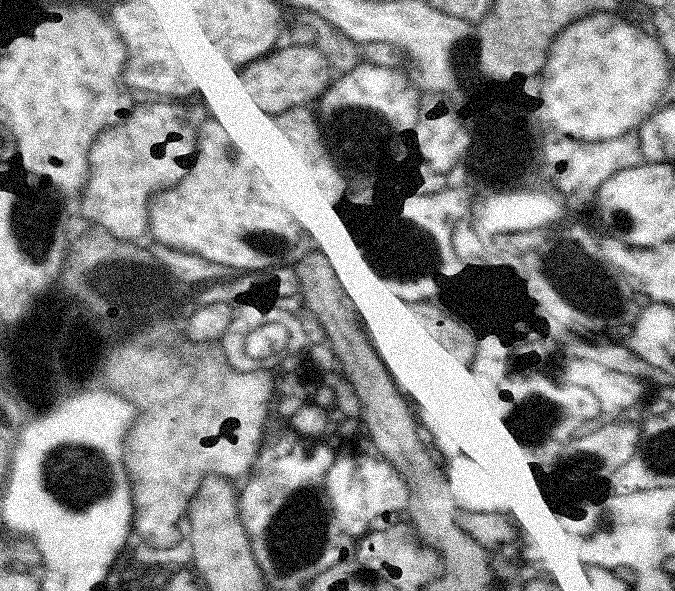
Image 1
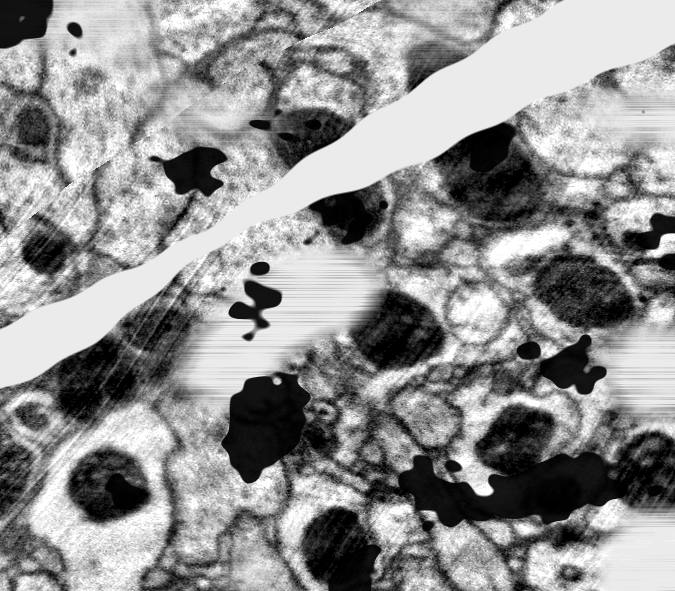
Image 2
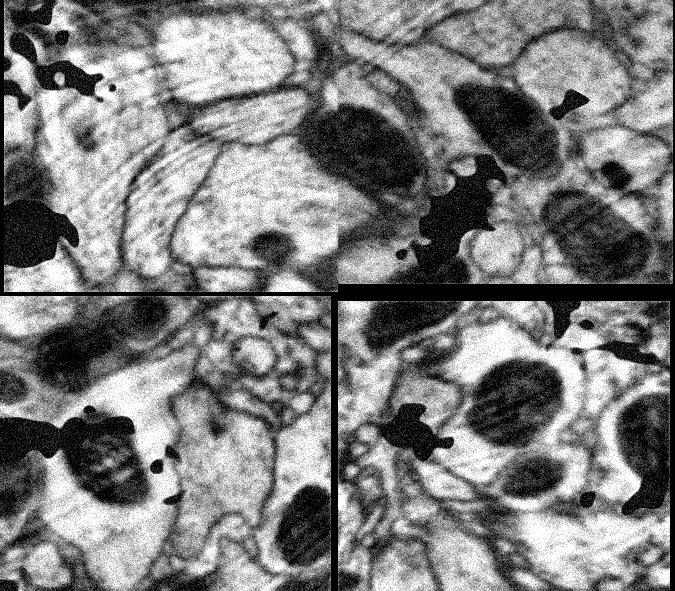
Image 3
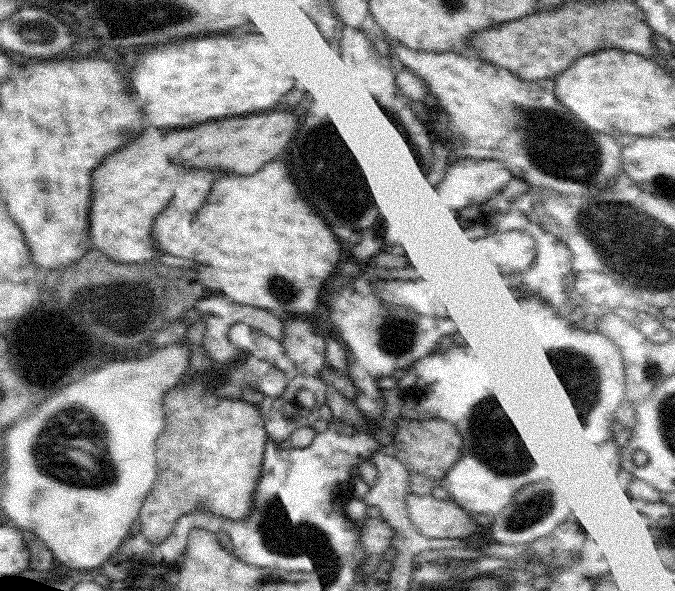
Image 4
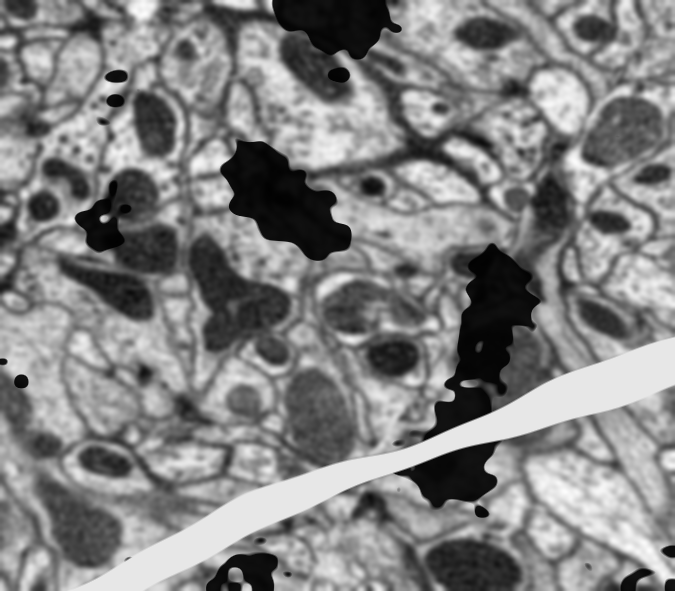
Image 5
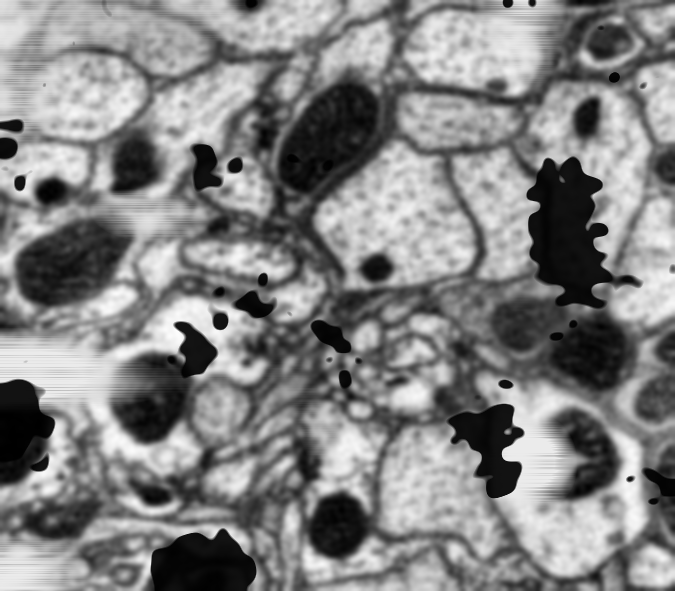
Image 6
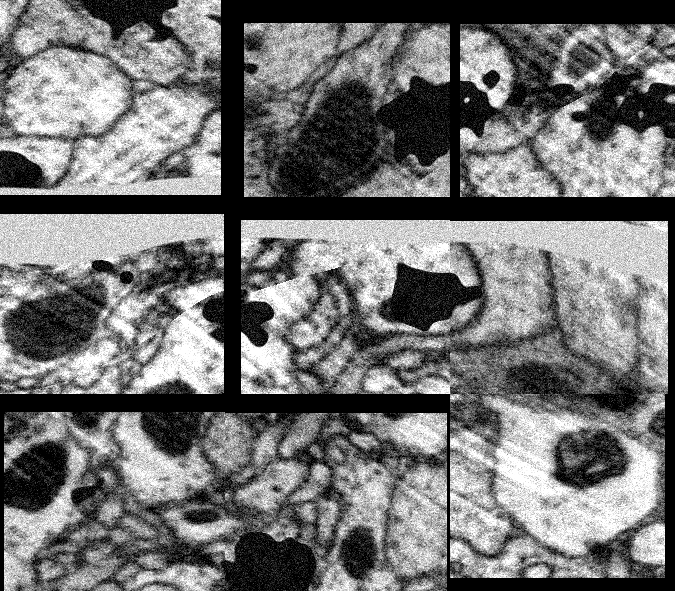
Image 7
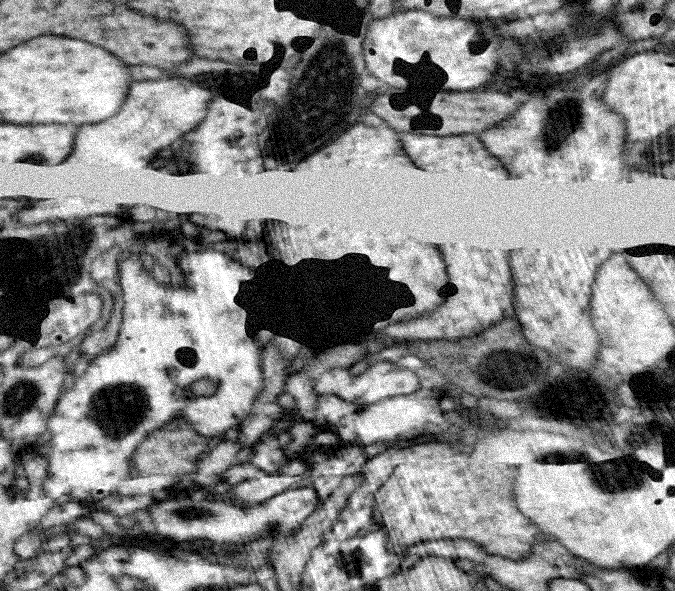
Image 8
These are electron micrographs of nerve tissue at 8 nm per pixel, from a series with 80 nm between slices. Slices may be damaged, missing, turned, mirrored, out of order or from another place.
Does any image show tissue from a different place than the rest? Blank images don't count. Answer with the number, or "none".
5

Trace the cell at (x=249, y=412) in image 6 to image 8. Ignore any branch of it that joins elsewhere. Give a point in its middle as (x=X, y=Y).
(x=171, y=452)

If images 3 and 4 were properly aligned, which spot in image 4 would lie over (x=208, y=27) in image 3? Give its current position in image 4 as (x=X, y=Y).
(x=204, y=47)

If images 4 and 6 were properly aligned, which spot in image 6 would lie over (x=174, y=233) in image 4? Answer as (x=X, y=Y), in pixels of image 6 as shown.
(x=467, y=249)

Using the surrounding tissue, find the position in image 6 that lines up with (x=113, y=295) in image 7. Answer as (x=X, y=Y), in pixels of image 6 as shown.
(x=135, y=239)

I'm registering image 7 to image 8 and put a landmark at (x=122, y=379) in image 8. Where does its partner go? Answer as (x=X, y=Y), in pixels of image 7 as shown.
(x=168, y=384)

